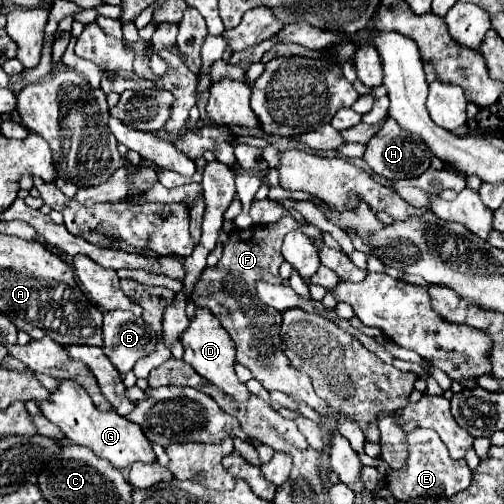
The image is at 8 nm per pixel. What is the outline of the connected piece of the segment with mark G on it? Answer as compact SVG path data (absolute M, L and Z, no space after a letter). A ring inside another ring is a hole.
M68 379L60 381L58 389L50 391L50 399L36 401L36 405L40 407L42 415L48 421L52 421L56 427L62 429L66 439L70 439L76 445L88 447L98 457L108 459L116 469L126 469L136 461L150 463L156 459L150 441L146 439L146 435L142 433L142 429L138 425L134 425L126 417L118 415L114 409L106 411L106 413L98 411L98 407L94 407L90 395L78 383L70 383Z

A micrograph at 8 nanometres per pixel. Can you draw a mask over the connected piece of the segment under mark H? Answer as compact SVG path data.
M390 117L386 119L384 127L370 139L370 143L366 145L366 153L364 153L364 161L370 165L370 169L374 173L378 173L380 177L386 177L392 181L394 179L412 179L412 177L422 175L430 167L430 157L432 157L432 153L422 143L422 139L408 135Z

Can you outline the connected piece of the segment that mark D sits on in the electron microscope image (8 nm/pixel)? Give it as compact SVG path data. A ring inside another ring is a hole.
M196 309L194 319L190 321L190 327L182 333L182 345L184 345L184 361L206 381L216 385L220 391L224 391L230 399L244 403L250 399L250 391L244 383L238 381L234 373L234 343L226 331L222 331L222 325L208 309Z

